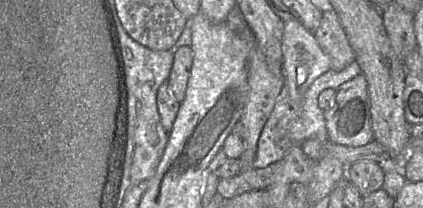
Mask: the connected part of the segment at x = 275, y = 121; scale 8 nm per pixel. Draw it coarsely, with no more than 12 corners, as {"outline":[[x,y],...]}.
{"outline":[[355,61],[328,70],[301,104],[283,85],[260,134],[253,168],[280,161],[293,145],[327,141],[318,97],[361,73]]}

